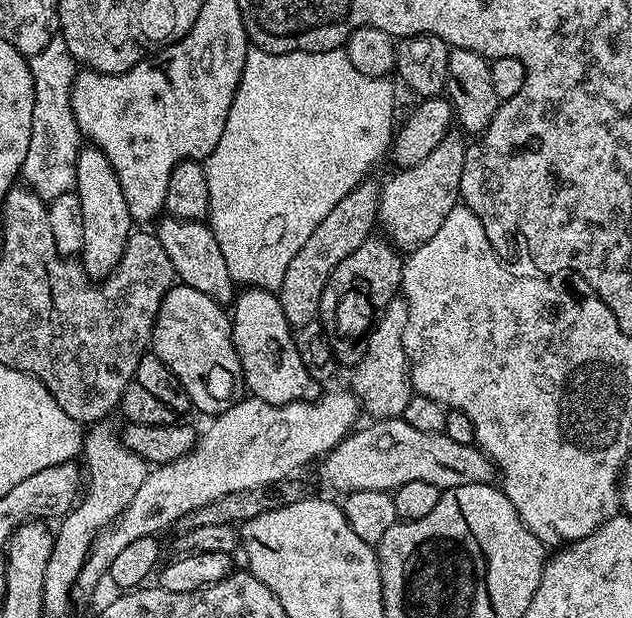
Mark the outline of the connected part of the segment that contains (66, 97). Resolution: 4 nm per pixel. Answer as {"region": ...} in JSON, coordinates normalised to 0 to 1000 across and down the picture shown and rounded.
{"region":[[[97,57],[85,58],[68,83],[46,91],[44,102],[52,131],[51,214],[32,283],[43,304],[78,325],[112,311],[119,299],[130,220],[112,180],[112,138],[123,104]]]}

